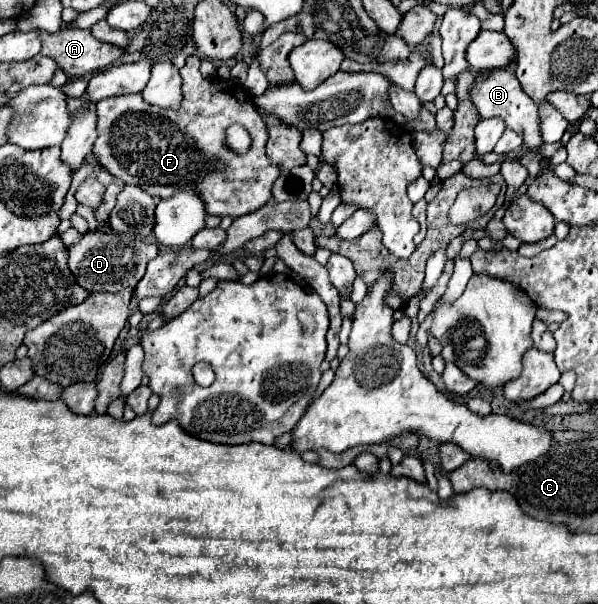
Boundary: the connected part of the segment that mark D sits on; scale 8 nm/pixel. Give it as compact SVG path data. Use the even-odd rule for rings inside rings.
M88 231L76 245L68 249L68 269L76 277L78 285L84 287L86 291L116 293L124 285L136 287L136 283L144 277L148 261L152 261L156 255L158 255L158 245L128 239L124 233Z

